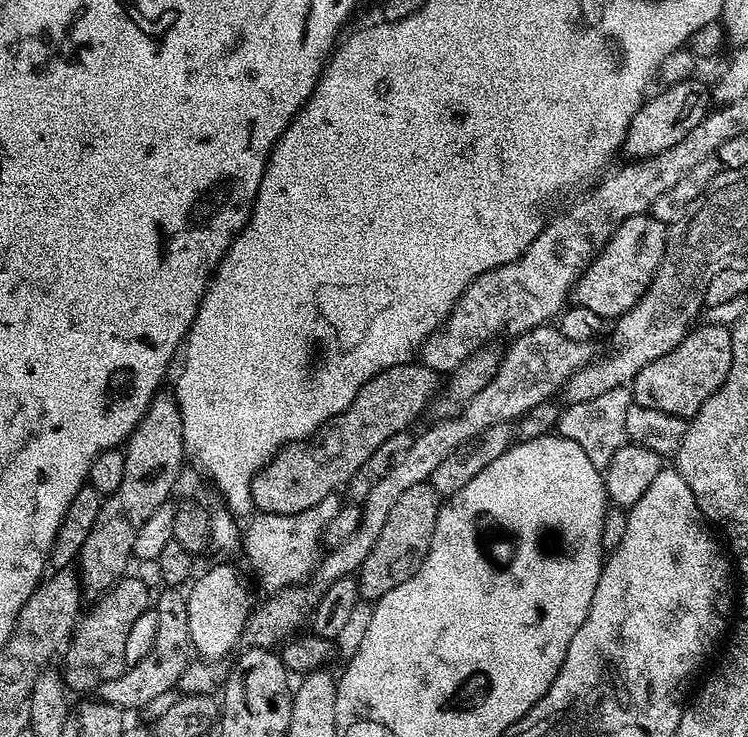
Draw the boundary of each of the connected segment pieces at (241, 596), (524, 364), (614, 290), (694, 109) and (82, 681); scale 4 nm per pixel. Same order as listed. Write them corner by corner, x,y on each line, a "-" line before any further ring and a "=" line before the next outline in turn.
220,564
206,571
200,578
198,576
186,595
193,651
210,662
222,660
236,642
241,641
244,628
254,610
254,599
247,580
234,567
=
556,326
531,328
515,337
511,343
508,352
506,348
503,353
494,378
490,378
490,382
482,386
478,394
474,394
463,412
458,416
437,419
437,424
432,425
421,436
413,435
409,450
403,452
390,470
378,479
378,484
360,505
360,525
356,533
321,559
314,573
314,580
320,583
321,589
359,573
362,562
366,562
366,554
370,554
378,533
382,531
382,526
390,515
390,509
394,507
394,502
398,502
398,498
402,498
403,492
410,490
410,486
431,481
434,470
438,470
438,466
442,466
442,462
446,462
446,458
450,458
450,454
454,454
467,440
473,440
478,434
482,434
482,430
499,424
512,424
534,406
553,399
579,368
585,368
594,360
591,343
572,342
=
651,214
626,218
622,226
577,278
574,300
577,305
594,310
600,317
619,318
633,308
650,286
658,266
664,260
668,230
=
693,78
686,82
678,82
677,84
667,85
657,96
649,95
643,106
638,110
638,114
634,114
634,118
628,127
628,133
624,139
622,149
623,155
628,155
633,161
649,160
654,154
662,154
662,150
670,150
670,146
674,146
677,142
682,142
682,138
686,138
686,134
690,134
690,130
694,130
694,126
698,126
698,122
702,122
710,112
710,88
706,83
699,84
699,79
=
126,574
109,592
95,601
92,609
79,617
71,637
63,649
64,668
62,677
65,689
91,693
102,682
118,678
126,670
126,637
134,627
134,621
149,611
150,589
140,580
139,575

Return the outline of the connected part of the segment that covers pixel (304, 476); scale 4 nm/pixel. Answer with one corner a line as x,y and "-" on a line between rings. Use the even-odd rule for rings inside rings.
409,362
407,364
395,364
392,368
387,368
378,373
350,402
342,414
333,416
322,429
322,434
307,442
297,442
295,444
285,444
276,457
270,463
261,468
252,480
252,507
257,513
269,512
270,514
298,514
302,510
310,510
322,502
322,498
339,493
345,487
348,479
358,470
360,466
388,438
393,438
399,432
407,432
412,428
411,424
424,412
424,407
433,403
442,380
437,372
430,370
419,362

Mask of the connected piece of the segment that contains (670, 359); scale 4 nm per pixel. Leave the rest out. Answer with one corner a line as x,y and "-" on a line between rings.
701,324
701,328
693,327
674,350
642,366
630,385
635,403
671,416
691,418
726,382
732,361
732,329
722,324

